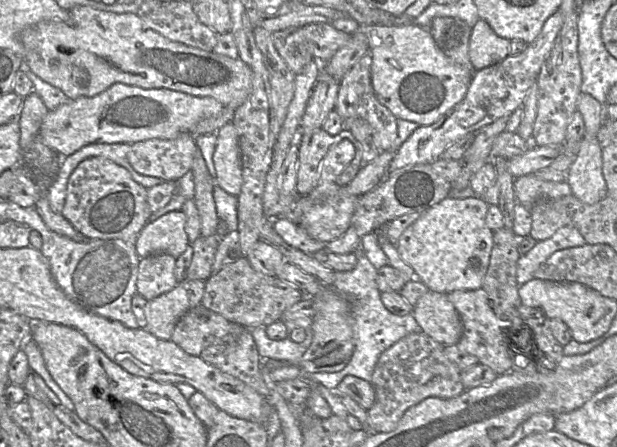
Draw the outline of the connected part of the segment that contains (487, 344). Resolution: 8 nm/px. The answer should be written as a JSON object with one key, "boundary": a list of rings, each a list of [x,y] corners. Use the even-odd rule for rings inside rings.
{"boundary":[[[481,287],[476,290],[457,290],[448,293],[448,299],[460,315],[463,332],[457,342],[459,348],[475,357],[480,364],[493,369],[501,375],[512,369],[512,357],[509,355],[506,336],[512,323],[501,320],[493,311],[488,293]]]}

